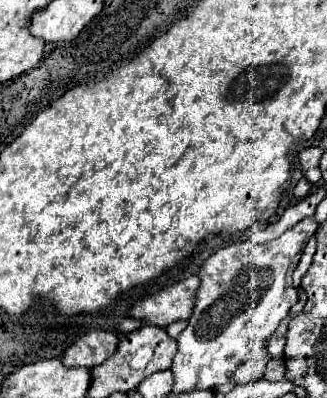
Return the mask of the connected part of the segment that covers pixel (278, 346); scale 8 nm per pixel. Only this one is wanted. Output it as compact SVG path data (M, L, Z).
M286 318L286 320L282 320L282 324L280 324L280 328L268 338L268 344L266 344L266 350L268 350L268 354L270 354L270 358L274 358L274 360L280 360L282 356L284 356L284 344L286 344L286 326L288 326L288 322L290 322L290 318Z

